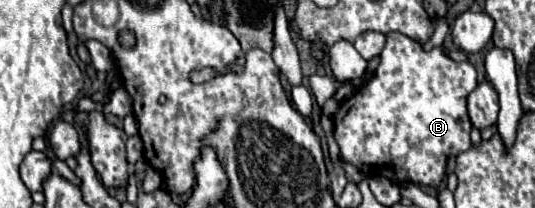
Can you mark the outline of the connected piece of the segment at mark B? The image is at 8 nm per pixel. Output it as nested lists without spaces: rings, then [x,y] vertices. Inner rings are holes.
[[[399,32],[385,36],[381,64],[365,86],[357,88],[345,106],[333,116],[333,138],[339,144],[341,158],[357,166],[363,174],[375,178],[389,178],[393,182],[415,182],[425,186],[439,186],[445,176],[447,158],[469,150],[471,122],[467,114],[467,94],[477,86],[477,72],[469,62],[453,62],[443,48],[425,52],[423,46]]]

